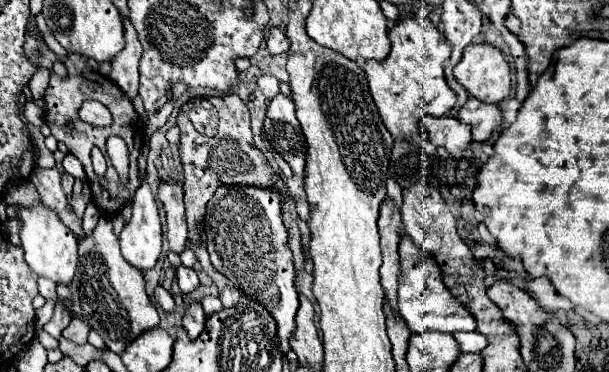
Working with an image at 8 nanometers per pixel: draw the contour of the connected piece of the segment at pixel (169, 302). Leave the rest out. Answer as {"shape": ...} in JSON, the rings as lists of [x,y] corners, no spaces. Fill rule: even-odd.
{"shape":[[[158,285],[156,287],[156,291],[154,291],[154,301],[166,311],[166,313],[172,313],[174,311],[174,307],[176,307],[176,303],[174,303],[174,299],[172,299],[172,295],[162,287],[162,285]]]}

